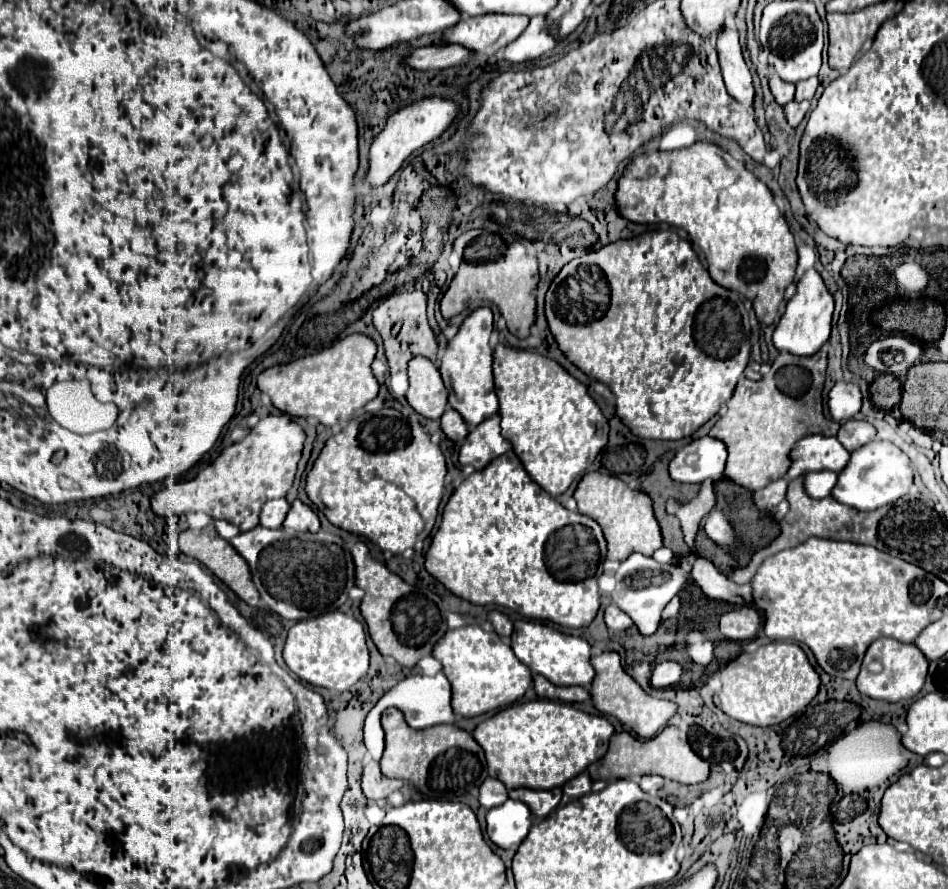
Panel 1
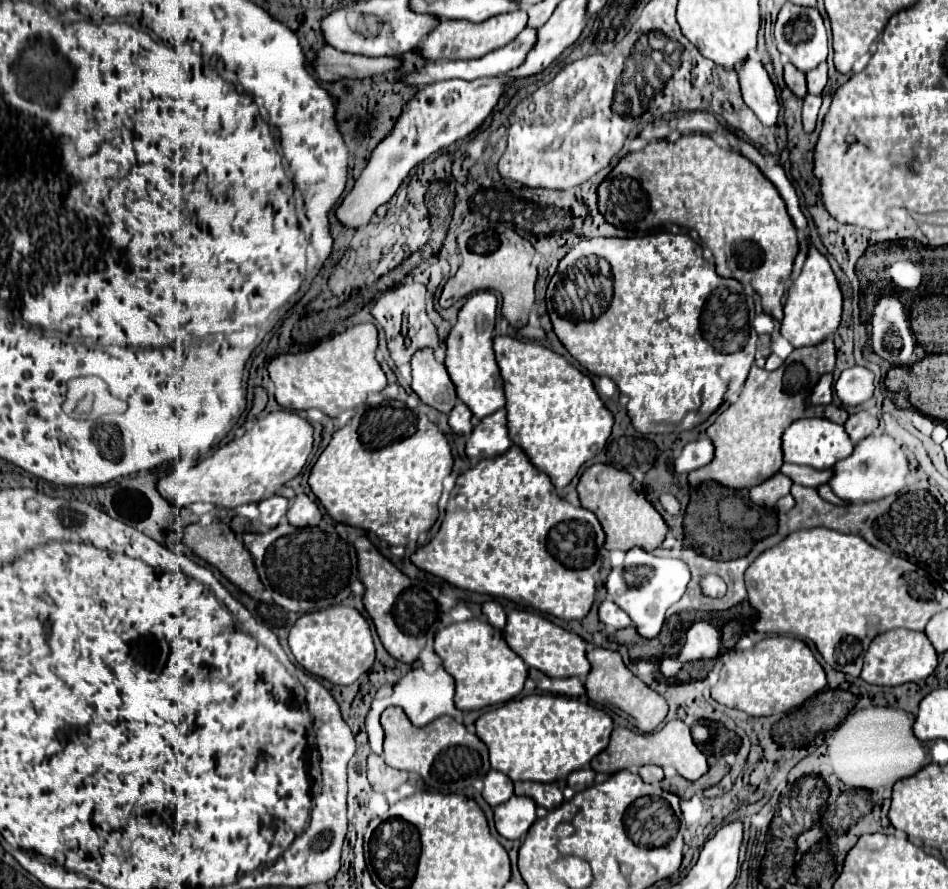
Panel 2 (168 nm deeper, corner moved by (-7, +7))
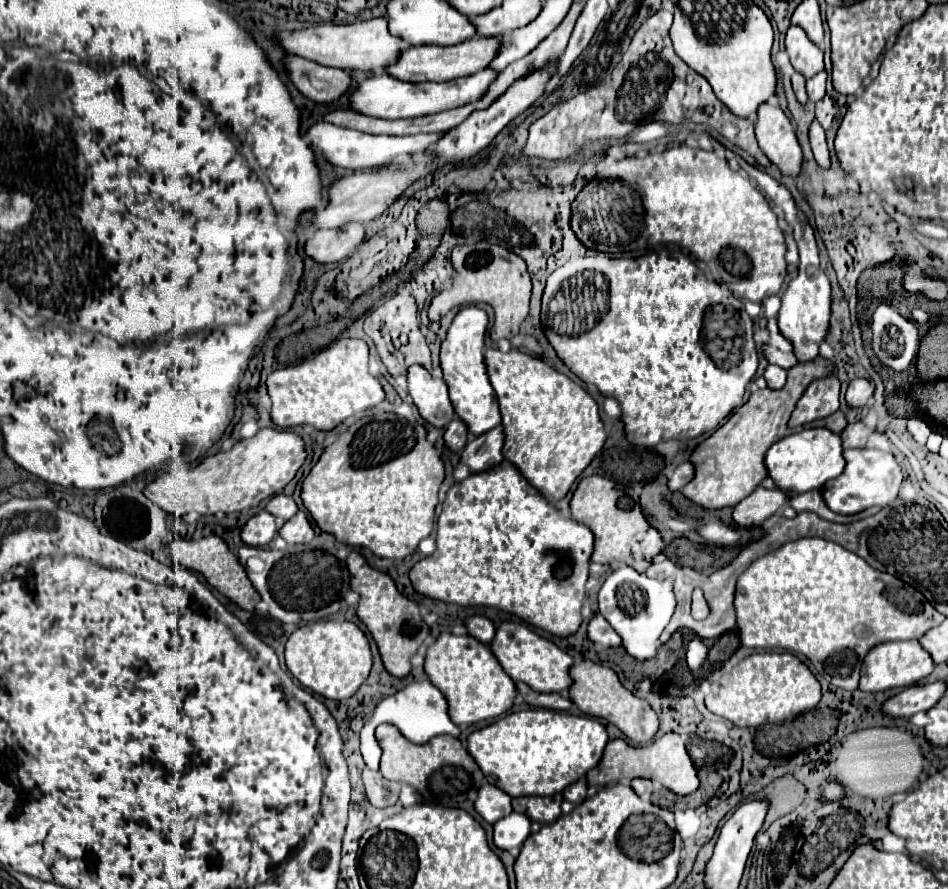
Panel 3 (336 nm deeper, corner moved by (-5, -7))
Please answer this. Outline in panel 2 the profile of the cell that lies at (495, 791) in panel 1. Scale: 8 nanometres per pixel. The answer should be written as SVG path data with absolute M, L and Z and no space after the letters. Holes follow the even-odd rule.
M490 770L484 776L482 796L490 804L490 808L496 808L498 804L504 804L506 800L510 800L512 794L514 794L514 784L506 774L502 774L498 770Z

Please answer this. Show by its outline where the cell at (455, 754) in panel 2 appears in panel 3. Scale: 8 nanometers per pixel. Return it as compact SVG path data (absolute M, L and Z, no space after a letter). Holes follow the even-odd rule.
M382 724L376 728L376 740L382 748L382 760L380 760L380 772L388 780L404 782L414 786L422 798L430 804L440 804L440 806L458 806L470 812L472 816L476 814L474 810L474 800L478 794L478 788L484 782L484 774L474 762L474 758L468 754L468 750L460 744L458 738L452 736L438 736L432 738L430 742L418 746L408 742L400 730L394 726Z

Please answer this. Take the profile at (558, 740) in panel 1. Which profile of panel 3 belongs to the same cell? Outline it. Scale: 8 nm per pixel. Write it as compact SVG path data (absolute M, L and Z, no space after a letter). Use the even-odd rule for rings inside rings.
M552 710L512 712L468 736L468 752L486 780L510 796L552 796L562 792L600 762L606 744L606 728L592 716Z

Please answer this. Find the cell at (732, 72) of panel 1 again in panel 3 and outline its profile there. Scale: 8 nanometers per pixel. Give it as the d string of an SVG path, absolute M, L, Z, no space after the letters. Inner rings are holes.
M774 104L760 106L756 114L756 138L768 160L776 164L784 176L800 176L804 160L802 148L796 130L782 108Z

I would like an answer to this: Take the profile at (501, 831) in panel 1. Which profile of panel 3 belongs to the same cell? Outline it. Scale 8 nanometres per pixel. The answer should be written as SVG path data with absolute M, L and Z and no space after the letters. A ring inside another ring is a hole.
M512 812L494 824L494 844L500 850L522 848L522 842L530 834L530 820L524 814Z

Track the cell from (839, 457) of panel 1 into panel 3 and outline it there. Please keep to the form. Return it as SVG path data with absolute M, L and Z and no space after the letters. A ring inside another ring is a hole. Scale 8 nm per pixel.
M808 428L796 434L790 434L776 444L772 444L764 456L764 466L768 470L768 476L774 480L776 488L782 492L810 492L822 488L828 480L836 478L844 470L844 458L842 458L842 444L840 436L830 432L828 428Z

